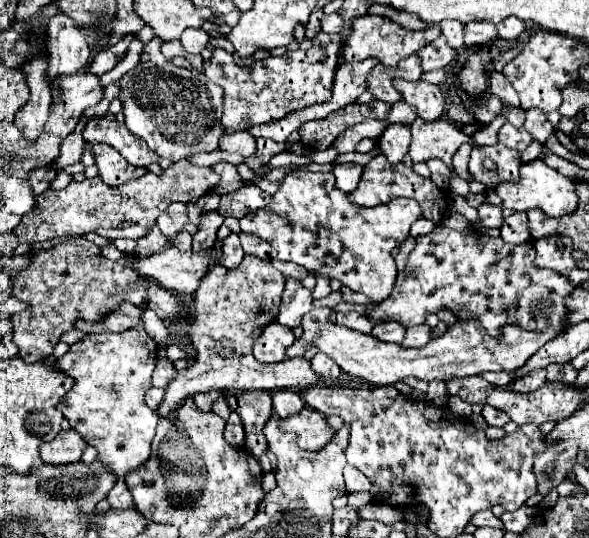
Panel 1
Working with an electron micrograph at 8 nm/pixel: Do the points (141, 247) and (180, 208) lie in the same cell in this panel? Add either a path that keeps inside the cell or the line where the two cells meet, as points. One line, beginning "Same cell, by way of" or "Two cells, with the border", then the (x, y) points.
Two cells, with the border (157, 226), (160, 228), (160, 231), (170, 239)

